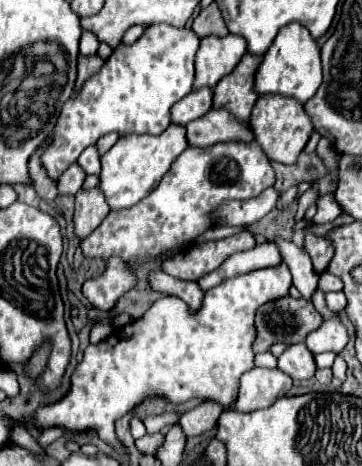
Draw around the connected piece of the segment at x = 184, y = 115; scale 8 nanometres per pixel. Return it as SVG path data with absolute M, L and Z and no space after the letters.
M212 89L192 91L170 109L170 117L172 117L172 123L186 127L190 121L208 113L210 107L212 107Z

